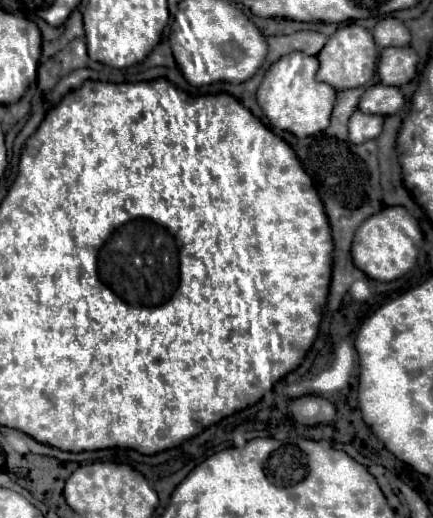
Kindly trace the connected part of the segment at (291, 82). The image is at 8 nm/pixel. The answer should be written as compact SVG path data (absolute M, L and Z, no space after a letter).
M291 52L279 58L267 70L257 90L257 104L261 106L261 110L265 112L273 128L287 130L299 138L305 138L329 126L337 90L315 80L317 68L319 68L319 60L315 56L309 56L303 52Z

